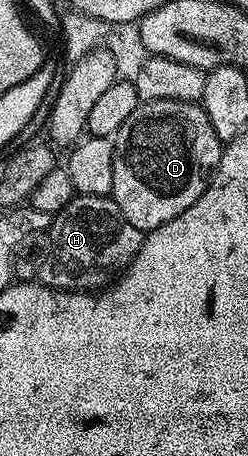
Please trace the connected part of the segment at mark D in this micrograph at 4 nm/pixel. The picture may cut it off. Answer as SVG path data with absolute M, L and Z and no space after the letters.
M149 99L126 117L126 125L114 136L114 189L110 198L122 209L122 217L141 233L147 233L174 221L178 213L186 213L208 187L220 160L222 144L199 102Z

